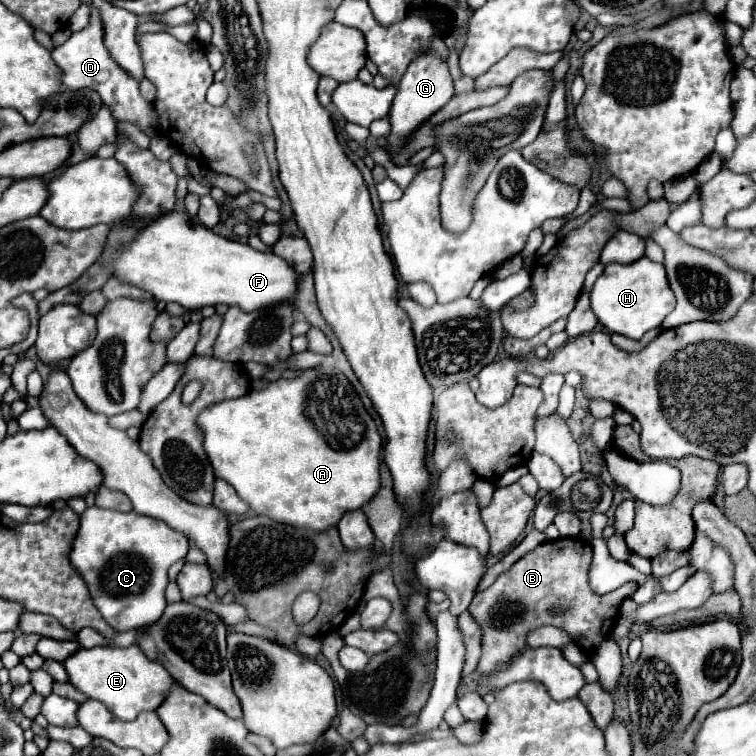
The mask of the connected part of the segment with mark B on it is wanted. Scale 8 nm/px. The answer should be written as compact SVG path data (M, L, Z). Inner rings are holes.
M579 538L543 542L517 560L507 572L499 574L487 590L475 594L469 614L481 628L483 654L477 666L479 674L487 676L509 664L513 656L527 646L527 634L547 624L565 630L585 652L593 652L611 634L621 602L637 590L637 584L627 582L609 594L595 594L589 588L591 556L591 544ZM551 608L559 614L551 614Z

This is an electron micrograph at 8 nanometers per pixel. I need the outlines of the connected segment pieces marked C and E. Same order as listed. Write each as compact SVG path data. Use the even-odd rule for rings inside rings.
M91 506L81 516L81 526L69 558L75 564L75 568L83 574L93 596L93 604L97 606L105 622L109 622L109 626L113 626L117 632L125 632L155 624L163 616L163 610L167 606L167 570L173 562L177 562L183 556L187 556L187 538L179 530L167 526L165 522L159 522L151 516L139 516L137 512L125 514L117 510L103 510Z
M133 644L127 648L117 646L95 646L95 648L79 648L63 662L69 682L81 690L87 698L99 700L111 710L111 714L119 720L135 720L139 712L155 710L167 696L173 686L173 678L163 668L163 664L149 660L145 652Z

